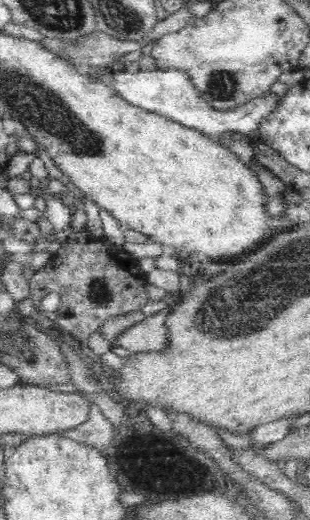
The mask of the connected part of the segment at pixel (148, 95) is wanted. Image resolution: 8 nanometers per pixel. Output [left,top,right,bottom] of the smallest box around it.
[105,68,282,137]

